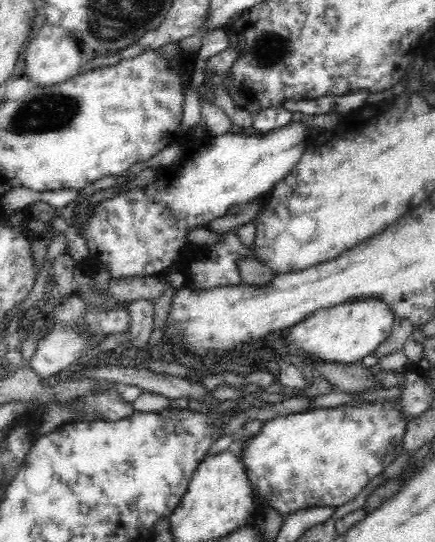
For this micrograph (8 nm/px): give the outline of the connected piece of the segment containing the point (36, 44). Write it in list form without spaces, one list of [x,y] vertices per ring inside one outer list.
[[[47,22],[36,34],[36,37],[30,40],[26,48],[26,76],[34,80],[40,86],[50,86],[70,80],[76,76],[80,70],[82,60],[82,51],[79,49],[79,42],[60,25],[55,26]]]

